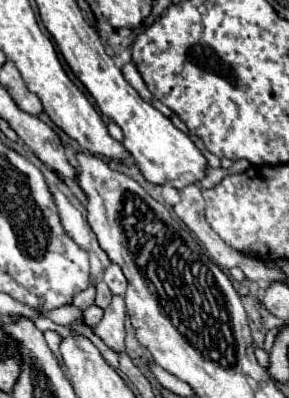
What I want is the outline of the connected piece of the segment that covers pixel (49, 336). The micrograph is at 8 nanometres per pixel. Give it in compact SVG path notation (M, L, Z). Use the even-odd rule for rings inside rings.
M45 331L45 333L43 333L43 337L45 337L45 341L47 341L49 349L53 351L53 355L57 357L59 365L63 367L63 363L61 363L61 353L59 353L59 343L61 343L61 335L59 335L57 331Z

